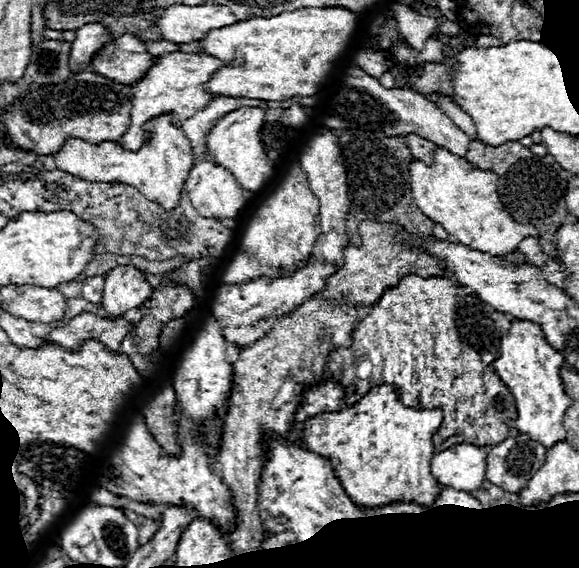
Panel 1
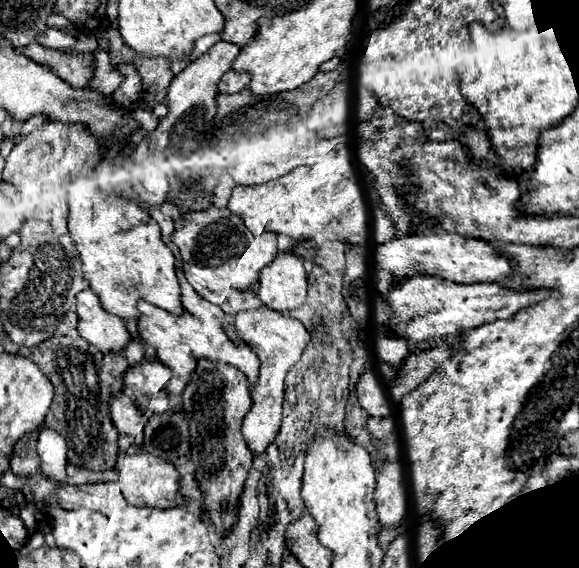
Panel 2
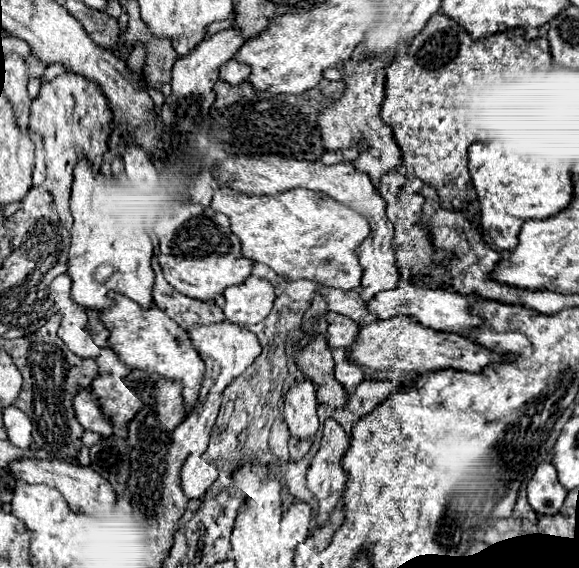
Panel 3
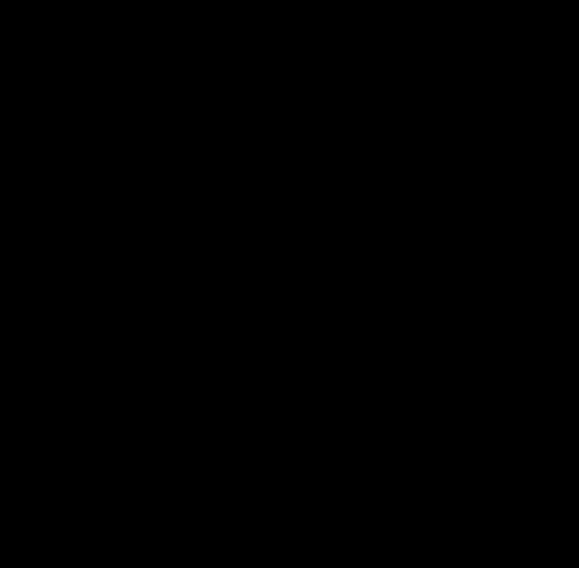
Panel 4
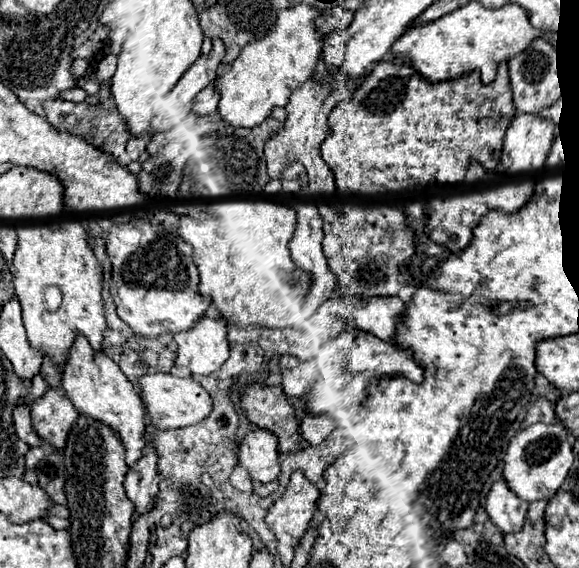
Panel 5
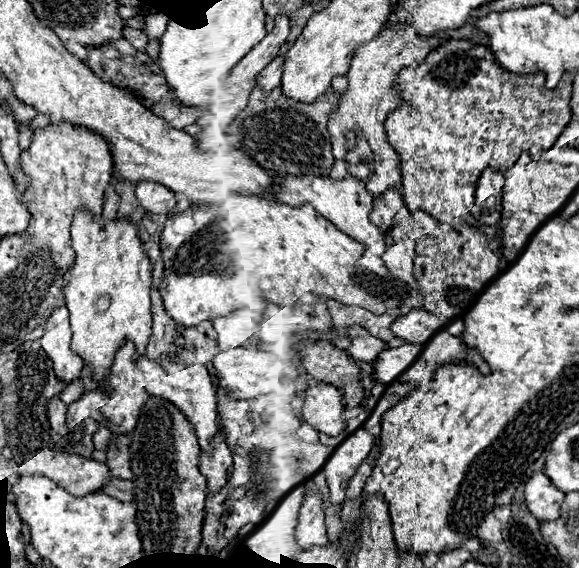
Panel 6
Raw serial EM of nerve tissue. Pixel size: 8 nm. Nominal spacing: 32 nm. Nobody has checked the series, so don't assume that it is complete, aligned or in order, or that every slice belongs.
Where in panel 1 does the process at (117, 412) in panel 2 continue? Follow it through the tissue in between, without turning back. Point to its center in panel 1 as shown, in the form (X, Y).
(89, 39)

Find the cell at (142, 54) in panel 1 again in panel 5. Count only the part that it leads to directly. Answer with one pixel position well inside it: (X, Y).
(52, 417)

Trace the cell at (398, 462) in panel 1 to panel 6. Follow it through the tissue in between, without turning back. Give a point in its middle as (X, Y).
(545, 194)

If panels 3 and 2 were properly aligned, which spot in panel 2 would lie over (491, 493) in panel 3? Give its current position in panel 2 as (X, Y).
(554, 410)

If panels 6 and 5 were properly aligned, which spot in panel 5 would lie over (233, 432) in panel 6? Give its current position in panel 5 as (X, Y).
(160, 460)

